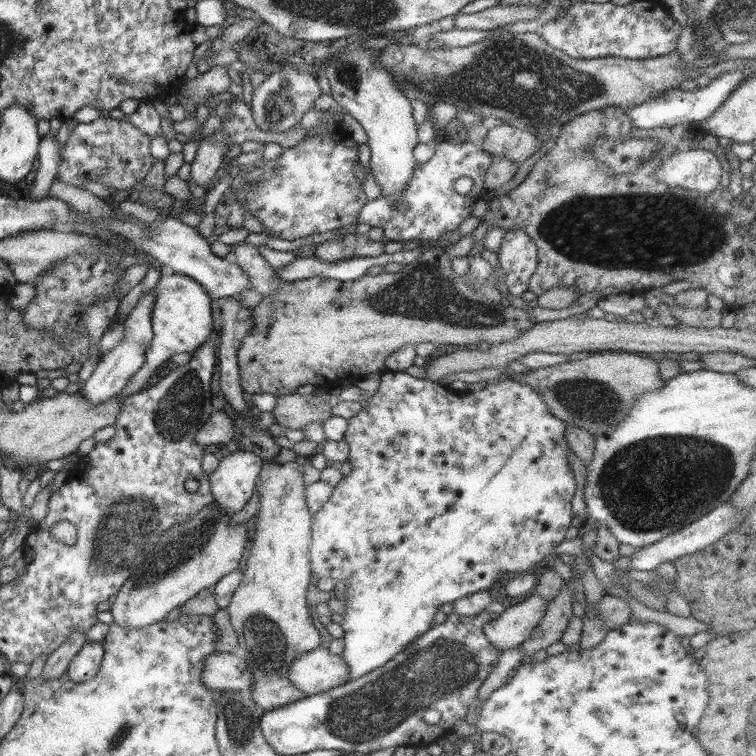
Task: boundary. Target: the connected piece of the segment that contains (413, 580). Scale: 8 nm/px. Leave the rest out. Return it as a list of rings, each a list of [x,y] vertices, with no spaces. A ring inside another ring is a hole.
[[[382,371],[380,373],[380,381],[377,387],[376,392],[371,395],[362,405],[361,410],[357,412],[354,416],[349,418],[347,423],[347,429],[344,432],[343,440],[348,446],[348,456],[347,462],[351,466],[351,470],[348,474],[345,474],[341,477],[338,484],[333,488],[333,493],[329,496],[328,500],[323,503],[319,510],[312,514],[311,516],[311,544],[309,544],[308,557],[309,557],[309,570],[311,574],[319,576],[319,578],[334,578],[335,582],[338,583],[337,588],[342,591],[341,596],[339,597],[343,600],[345,605],[345,612],[341,614],[342,620],[339,625],[343,629],[343,642],[344,647],[340,654],[341,658],[345,660],[347,664],[347,679],[348,681],[360,678],[363,674],[371,672],[383,666],[385,662],[391,660],[391,657],[395,656],[397,652],[401,652],[403,647],[405,647],[409,642],[413,642],[415,638],[421,636],[421,634],[430,630],[430,627],[433,625],[433,616],[435,612],[439,610],[441,604],[447,604],[447,602],[452,603],[458,598],[463,598],[468,594],[473,594],[477,591],[485,591],[493,582],[505,580],[505,577],[513,576],[518,573],[525,572],[533,566],[541,562],[545,556],[552,552],[552,548],[557,546],[563,540],[563,534],[569,526],[571,526],[571,518],[573,513],[571,512],[571,499],[574,493],[576,492],[575,479],[573,478],[573,472],[569,468],[569,460],[567,460],[567,451],[569,451],[569,446],[567,446],[567,440],[565,440],[564,432],[564,423],[555,418],[547,410],[547,404],[543,402],[543,398],[527,384],[519,384],[516,380],[507,378],[503,381],[498,382],[497,384],[488,383],[486,386],[475,387],[474,390],[469,390],[469,392],[449,392],[447,386],[441,385],[438,382],[431,382],[427,379],[419,379],[413,376],[410,376],[404,372],[391,372],[391,371]]]

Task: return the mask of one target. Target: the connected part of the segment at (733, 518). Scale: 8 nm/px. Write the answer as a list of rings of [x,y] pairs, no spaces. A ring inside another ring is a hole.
[[[723,502],[723,504],[720,504],[717,508],[705,514],[705,516],[701,516],[699,520],[684,526],[681,530],[677,530],[677,532],[673,532],[673,534],[668,534],[657,542],[653,542],[653,544],[635,549],[630,556],[631,568],[643,570],[643,572],[645,572],[645,570],[653,571],[657,564],[665,562],[665,560],[674,562],[681,556],[693,554],[729,533],[732,528],[735,528],[735,525],[741,521],[741,517],[745,517],[741,514],[741,510],[735,510],[729,502]]]

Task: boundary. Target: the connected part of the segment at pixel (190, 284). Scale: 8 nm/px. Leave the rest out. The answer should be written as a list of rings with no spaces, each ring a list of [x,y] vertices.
[[[165,270],[152,290],[155,290],[155,299],[153,299],[153,309],[151,309],[152,340],[150,348],[144,352],[143,365],[135,371],[121,392],[118,392],[117,398],[121,402],[125,397],[139,392],[141,386],[162,362],[170,360],[175,354],[183,352],[192,354],[202,342],[213,334],[211,309],[209,308],[211,300],[207,297],[205,290],[197,285],[197,282],[187,276]]]

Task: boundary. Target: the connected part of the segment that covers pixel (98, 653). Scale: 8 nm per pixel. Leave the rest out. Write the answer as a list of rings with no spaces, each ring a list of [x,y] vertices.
[[[85,642],[81,650],[71,658],[66,674],[71,683],[83,683],[95,677],[104,650],[102,642]]]

